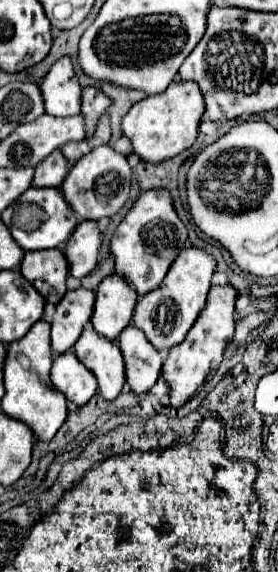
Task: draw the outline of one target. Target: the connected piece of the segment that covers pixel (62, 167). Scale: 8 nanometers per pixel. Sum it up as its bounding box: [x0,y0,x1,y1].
[32,149,70,187]

